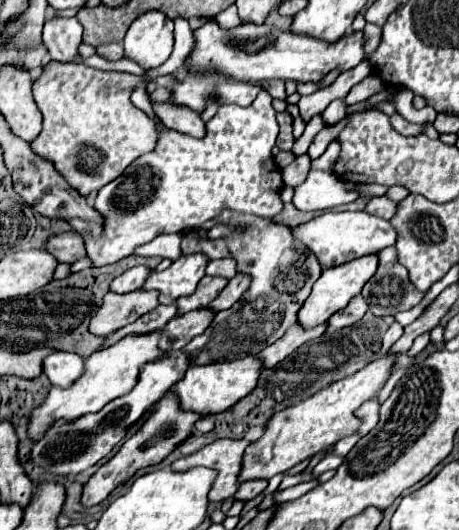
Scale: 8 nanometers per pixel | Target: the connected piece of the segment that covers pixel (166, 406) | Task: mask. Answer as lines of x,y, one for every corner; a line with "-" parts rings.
173,389
169,393
165,393
157,405
155,411
145,419
145,423
141,425
141,429
123,443
123,447
117,451
117,455
113,455
105,465
101,465
97,469
97,473
87,481
85,489
83,489
83,497
81,503
85,507
97,505
101,503
117,485
129,481
139,469
151,467
161,463
177,445
181,445
195,429
195,421
199,421
203,415
193,413
193,411
181,411
181,407
177,405
177,395
173,393

